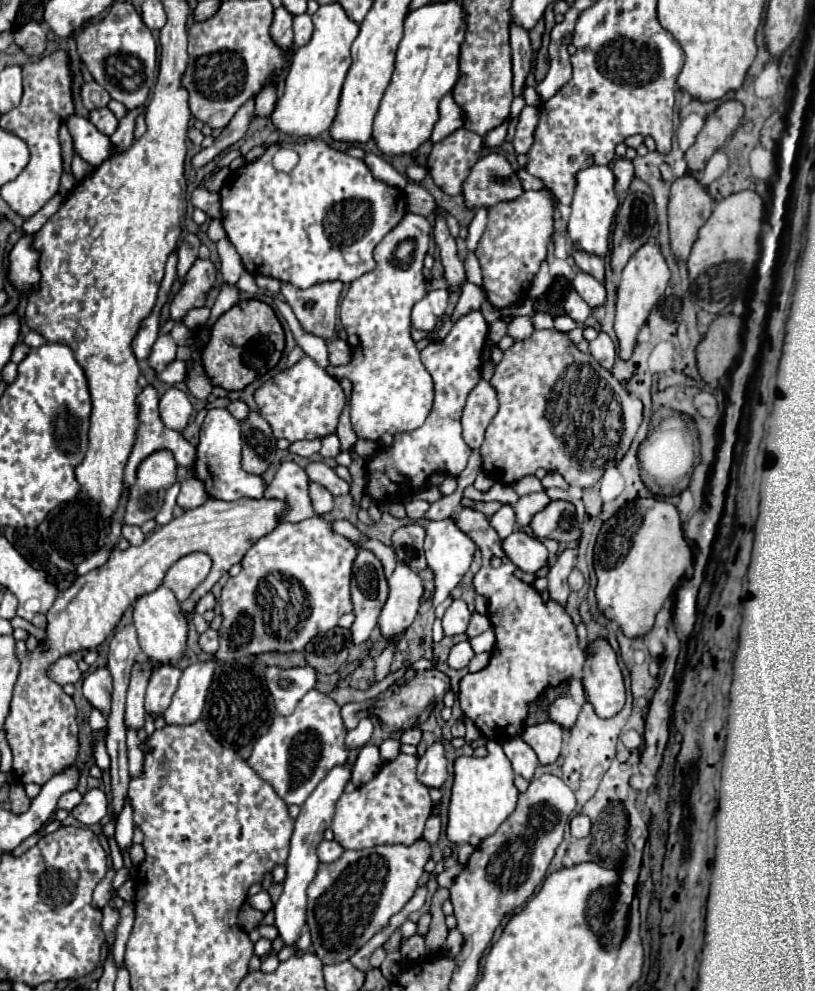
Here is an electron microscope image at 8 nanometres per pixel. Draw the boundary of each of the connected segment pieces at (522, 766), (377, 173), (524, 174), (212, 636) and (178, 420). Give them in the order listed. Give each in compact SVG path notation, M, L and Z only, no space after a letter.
M520 737L506 741L502 747L504 747L506 757L512 761L514 773L522 775L526 781L532 781L534 771L538 767L538 757L536 757L534 749L526 741L522 741Z
M368 153L364 161L366 161L368 169L374 173L374 177L376 177L378 181L382 181L382 183L386 183L386 185L394 185L396 189L404 189L404 187L406 187L408 181L406 181L386 159Z
M525 169L517 171L517 175L522 180L524 190L540 190L544 187L542 180L530 175Z
M208 627L208 629L200 635L200 649L202 649L204 653L214 655L216 649L218 649L218 631L214 631L214 629Z
M170 387L160 397L160 417L168 429L182 431L188 425L190 415L192 415L192 405L184 391Z

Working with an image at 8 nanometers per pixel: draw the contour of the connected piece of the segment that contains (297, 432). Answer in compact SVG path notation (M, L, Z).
M308 355L302 357L296 365L282 369L262 387L258 387L254 393L254 401L260 415L268 421L274 437L288 439L290 443L300 439L318 439L332 433L346 405L340 381L326 373L326 369L318 367L318 363Z

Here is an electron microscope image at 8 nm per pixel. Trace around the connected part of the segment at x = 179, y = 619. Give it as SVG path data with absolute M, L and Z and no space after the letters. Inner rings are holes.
M160 585L152 593L140 595L134 601L134 627L138 633L138 643L140 649L154 661L164 661L178 665L180 657L184 655L186 649L186 639L188 639L188 623L186 617L180 611L180 603L176 601L174 593Z

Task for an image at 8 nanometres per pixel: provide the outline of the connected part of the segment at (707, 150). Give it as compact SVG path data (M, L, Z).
M726 101L720 105L714 113L706 117L706 123L696 137L696 143L684 153L684 159L688 163L688 169L692 173L702 171L708 163L708 159L724 147L726 139L734 133L740 119L744 115L744 107L738 101Z

